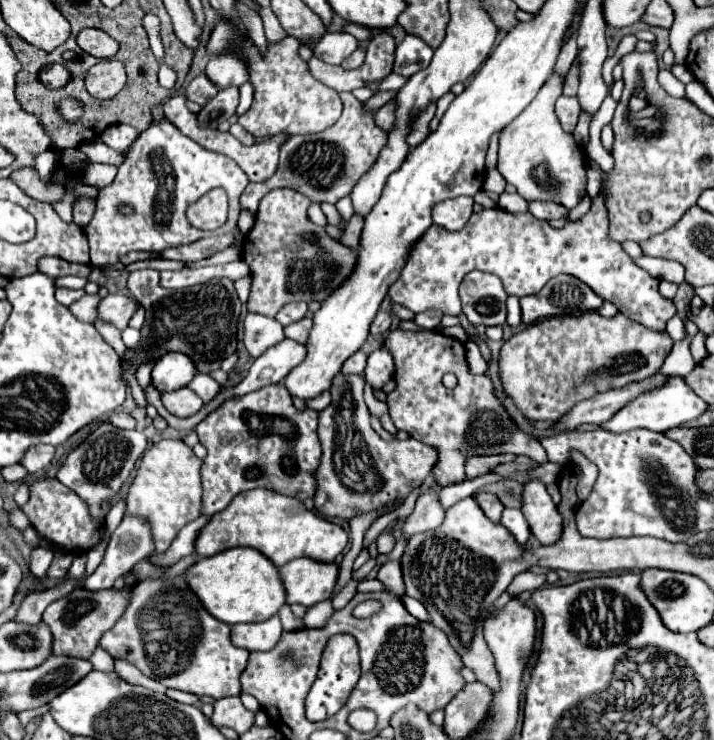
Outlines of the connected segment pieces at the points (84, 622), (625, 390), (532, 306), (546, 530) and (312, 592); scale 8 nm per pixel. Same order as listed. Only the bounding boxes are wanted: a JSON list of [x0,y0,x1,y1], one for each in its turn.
[[43,587,131,659],[555,375,669,431],[521,275,603,325],[521,481,563,545],[281,557,337,607]]

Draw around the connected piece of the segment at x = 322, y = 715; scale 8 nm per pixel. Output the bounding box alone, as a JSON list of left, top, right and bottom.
[307,635,359,721]

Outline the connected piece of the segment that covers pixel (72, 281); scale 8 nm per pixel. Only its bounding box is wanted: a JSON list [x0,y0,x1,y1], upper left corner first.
[55,277,87,289]

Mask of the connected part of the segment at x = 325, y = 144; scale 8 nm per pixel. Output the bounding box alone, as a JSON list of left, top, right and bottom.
[241,93,387,213]

